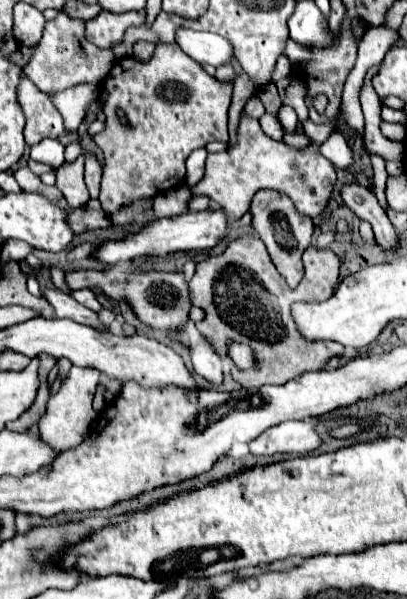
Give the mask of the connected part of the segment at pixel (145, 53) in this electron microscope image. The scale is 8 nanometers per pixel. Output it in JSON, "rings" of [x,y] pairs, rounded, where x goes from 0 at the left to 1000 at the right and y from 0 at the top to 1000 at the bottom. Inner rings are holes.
{"rings":[[[342,68],[342,72],[332,72],[332,78],[327,78],[327,95],[342,98],[342,102],[361,102],[361,98],[376,92],[376,82],[381,82],[376,72],[366,72],[366,68]]]}

